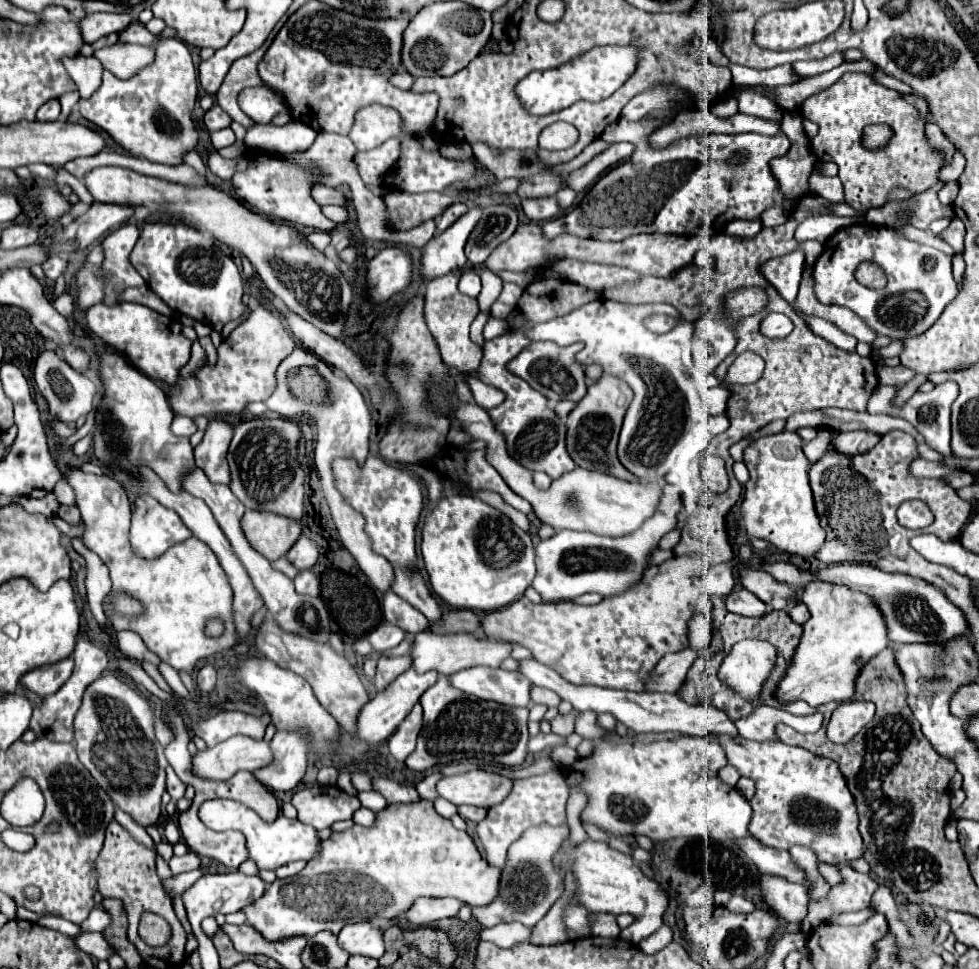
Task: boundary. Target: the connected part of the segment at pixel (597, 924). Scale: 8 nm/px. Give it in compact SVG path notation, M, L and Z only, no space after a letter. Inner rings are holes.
M595 912L593 914L595 920L593 920L593 934L595 936L603 936L603 938L615 938L619 936L619 926L615 922L615 916L613 914L605 914L605 912Z

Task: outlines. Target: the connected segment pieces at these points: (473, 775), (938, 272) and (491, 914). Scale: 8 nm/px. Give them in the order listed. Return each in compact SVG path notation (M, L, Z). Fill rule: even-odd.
M473 770L457 776L445 776L437 782L437 792L441 798L453 802L455 806L473 804L481 808L491 808L507 798L513 788L513 780L501 774Z
M865 220L837 230L825 242L823 254L815 264L815 294L823 304L841 304L851 308L877 334L893 340L919 336L929 330L957 292L957 282L951 274L951 256L911 242L899 236L893 228L877 228ZM863 260L879 262L885 270L889 280L885 290L869 290L855 280L853 272Z
M539 824L523 832L523 836L509 848L507 852L507 868L501 870L501 886L495 902L487 906L471 906L473 920L477 920L483 928L491 928L503 922L521 922L527 928L533 928L547 910L557 902L563 894L563 874L555 864L551 864L555 852L563 846L563 840L569 838L569 826L551 826Z

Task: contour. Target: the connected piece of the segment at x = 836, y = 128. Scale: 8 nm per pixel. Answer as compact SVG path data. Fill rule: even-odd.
M843 74L827 90L809 96L801 106L801 114L819 124L815 144L811 140L811 150L817 160L831 160L839 166L845 202L849 206L867 212L887 204L893 188L905 188L917 194L937 184L943 156L923 136L923 124L929 120L929 108L923 98L883 88L869 74ZM871 124L887 124L893 130L885 148L869 150L863 146L863 130Z

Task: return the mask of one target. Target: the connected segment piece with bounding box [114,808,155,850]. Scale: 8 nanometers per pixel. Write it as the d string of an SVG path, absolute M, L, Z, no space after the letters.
M119 808L115 810L114 819L121 824L123 828L125 828L139 844L143 844L143 846L149 846L149 848L153 848L155 850L155 842L151 840L151 836L147 834L147 831L142 826L139 826L137 822L131 818L127 813L123 812Z

